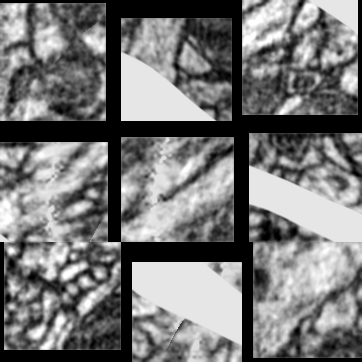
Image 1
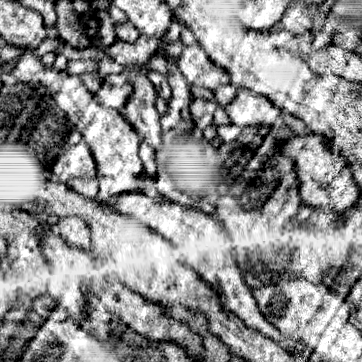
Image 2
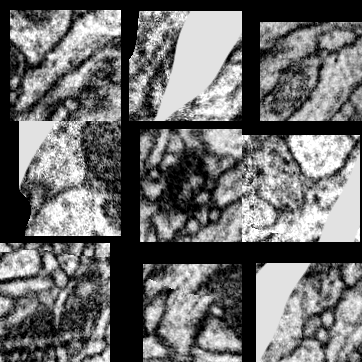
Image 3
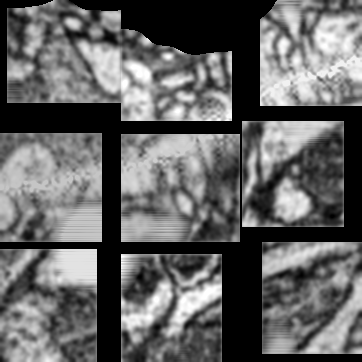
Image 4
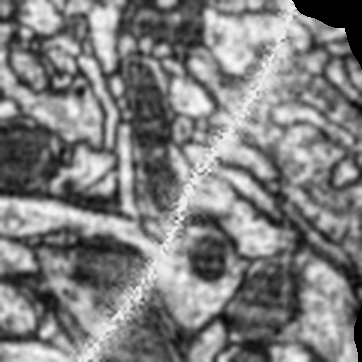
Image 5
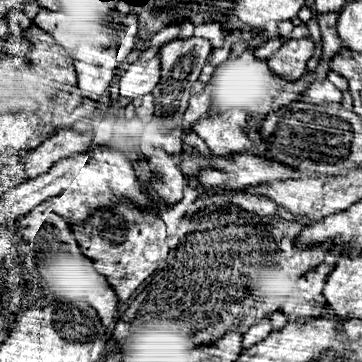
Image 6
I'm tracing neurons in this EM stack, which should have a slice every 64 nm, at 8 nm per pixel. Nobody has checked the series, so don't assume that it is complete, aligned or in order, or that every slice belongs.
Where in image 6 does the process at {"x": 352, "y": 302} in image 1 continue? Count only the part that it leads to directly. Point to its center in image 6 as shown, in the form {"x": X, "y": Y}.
{"x": 67, "y": 143}

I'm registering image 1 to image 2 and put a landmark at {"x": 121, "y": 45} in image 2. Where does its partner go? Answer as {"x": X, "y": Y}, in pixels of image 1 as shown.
{"x": 97, "y": 211}

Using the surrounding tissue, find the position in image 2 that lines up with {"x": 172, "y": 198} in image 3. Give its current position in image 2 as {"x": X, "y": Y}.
{"x": 94, "y": 31}

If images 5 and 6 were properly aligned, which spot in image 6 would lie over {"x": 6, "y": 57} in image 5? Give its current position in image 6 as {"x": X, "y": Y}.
{"x": 324, "y": 43}

